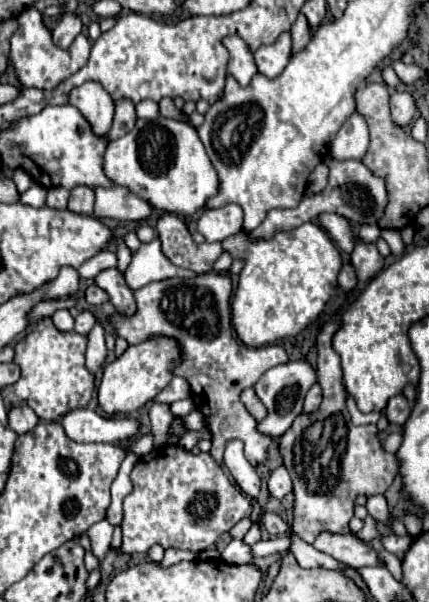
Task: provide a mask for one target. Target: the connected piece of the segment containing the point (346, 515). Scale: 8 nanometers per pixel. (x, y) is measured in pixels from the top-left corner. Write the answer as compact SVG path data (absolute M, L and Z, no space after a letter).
M355 237L355 249L351 253L351 263L357 271L357 287L343 305L341 311L337 311L337 319L323 325L321 333L317 335L317 377L319 385L323 389L323 403L315 413L301 413L291 429L281 437L279 449L283 455L283 465L287 467L291 479L293 479L293 493L295 493L295 509L293 509L293 531L303 537L305 541L313 543L313 539L321 531L331 533L351 533L349 521L353 517L355 497L357 495L377 495L385 493L393 479L399 475L399 461L393 453L387 453L379 441L379 429L377 425L361 425L355 427L349 419L349 411L345 407L345 385L343 385L343 371L341 371L341 359L335 353L331 341L341 325L339 317L349 307L353 299L365 289L369 279L379 273L385 267L385 259L377 251L375 245L363 243L359 237Z

